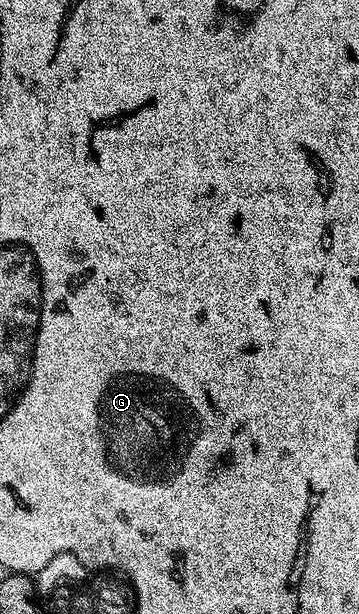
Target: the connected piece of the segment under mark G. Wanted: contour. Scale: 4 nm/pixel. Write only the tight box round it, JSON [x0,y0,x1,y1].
[96,370,200,486]

